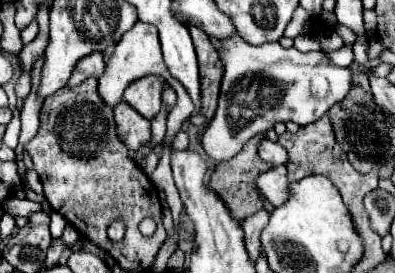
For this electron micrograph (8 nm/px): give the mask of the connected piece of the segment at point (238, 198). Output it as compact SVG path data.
M263 135L253 137L253 139L241 149L241 153L237 153L229 163L221 163L219 167L215 167L215 171L213 171L213 175L211 175L209 183L207 183L209 191L215 191L215 195L219 195L219 197L223 199L223 203L225 203L227 209L231 211L233 219L237 219L239 223L243 223L249 215L253 215L253 213L257 213L257 211L263 209L261 197L259 197L257 191L255 191L255 179L257 179L259 173L271 169L272 165L265 165L263 159L259 159L259 155L257 155L259 139L263 139Z

